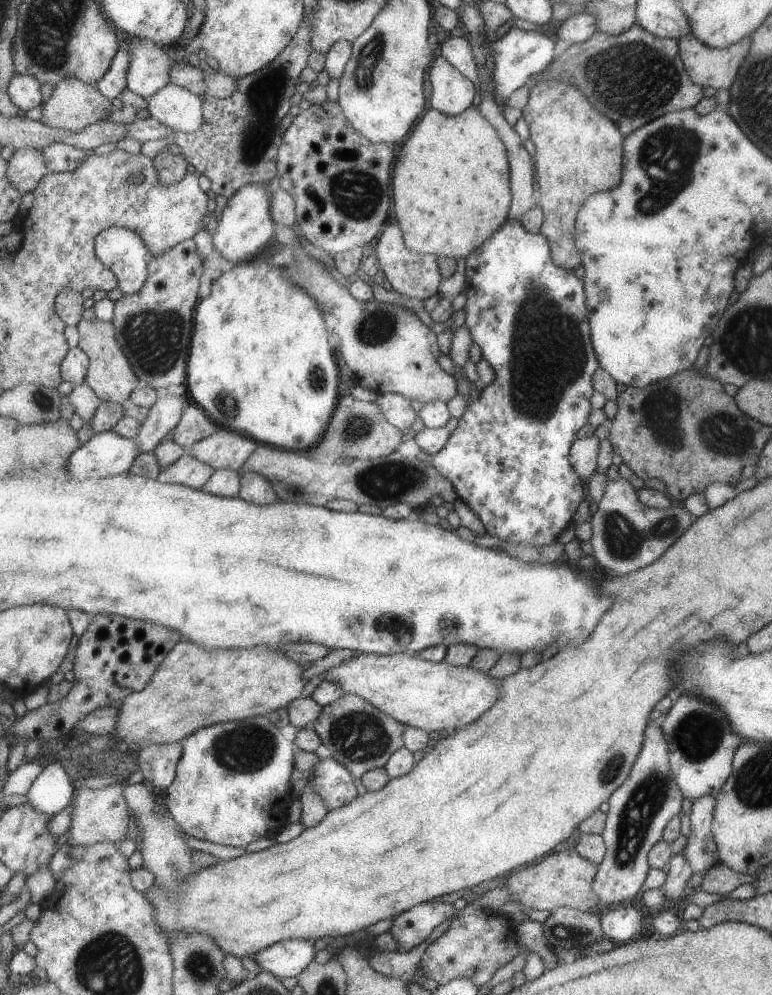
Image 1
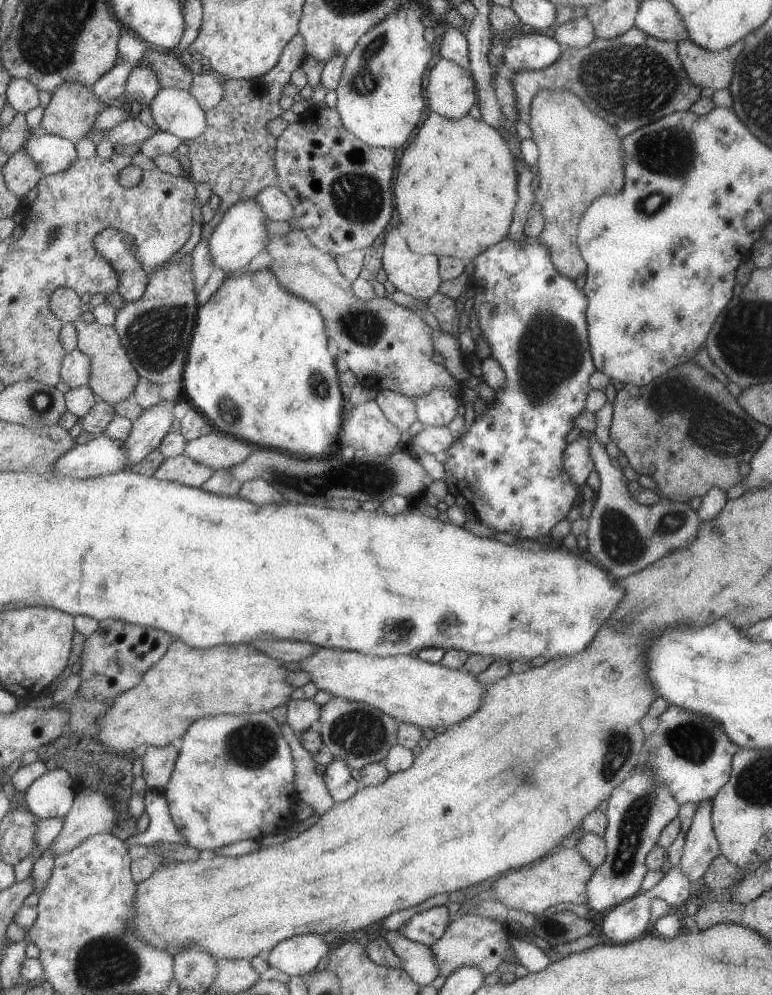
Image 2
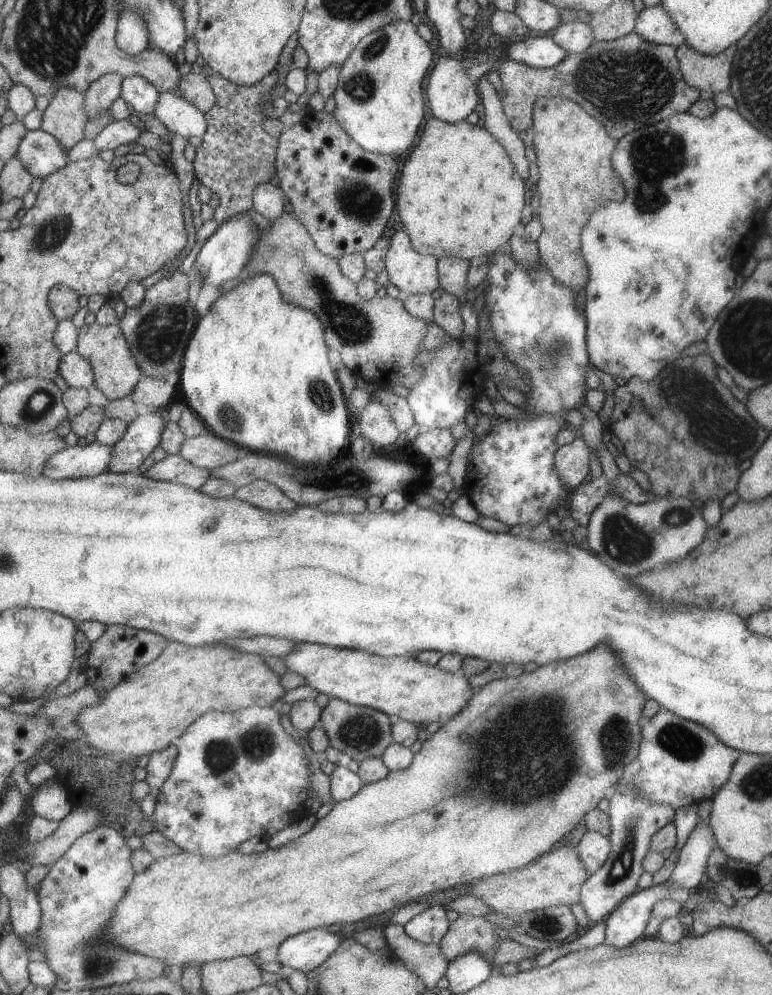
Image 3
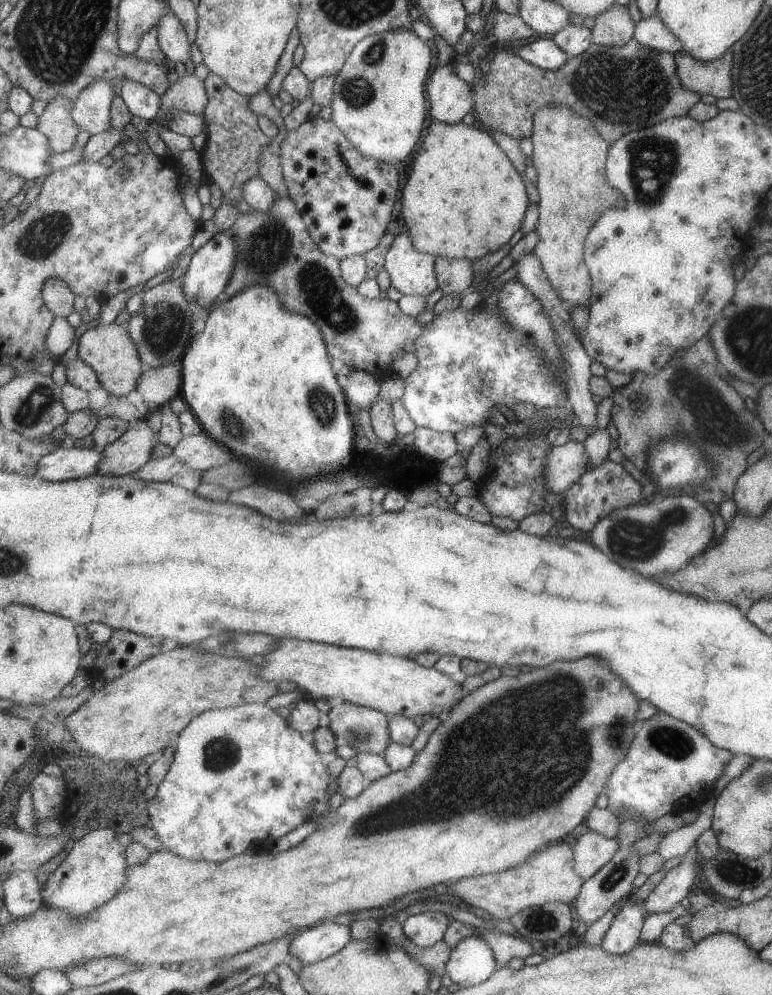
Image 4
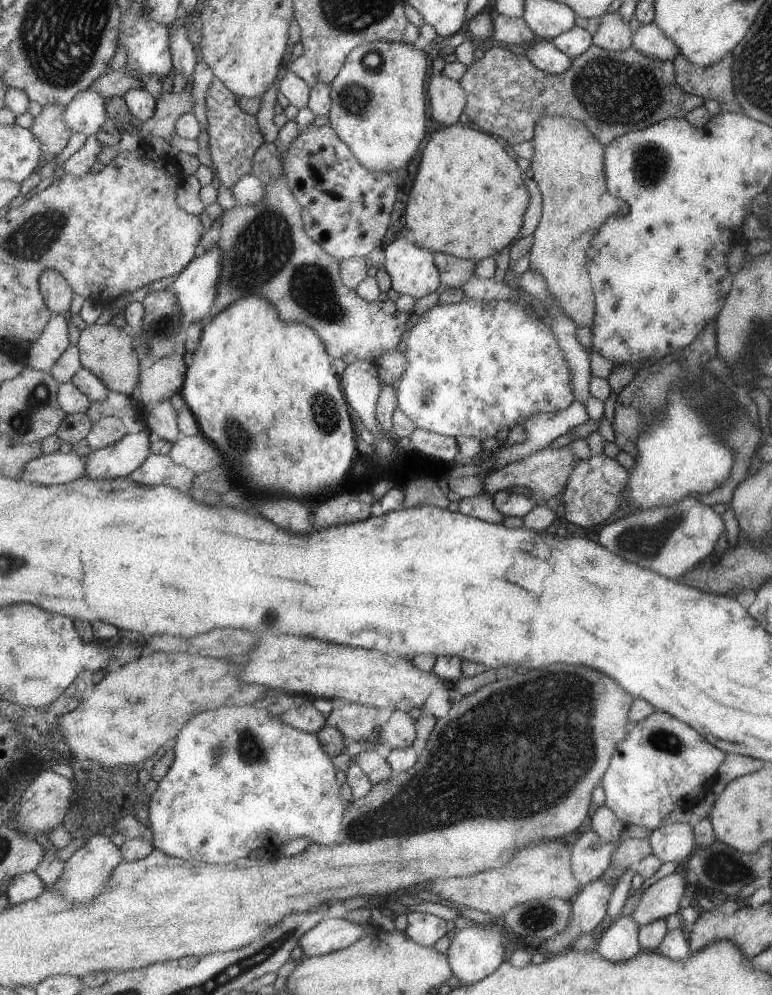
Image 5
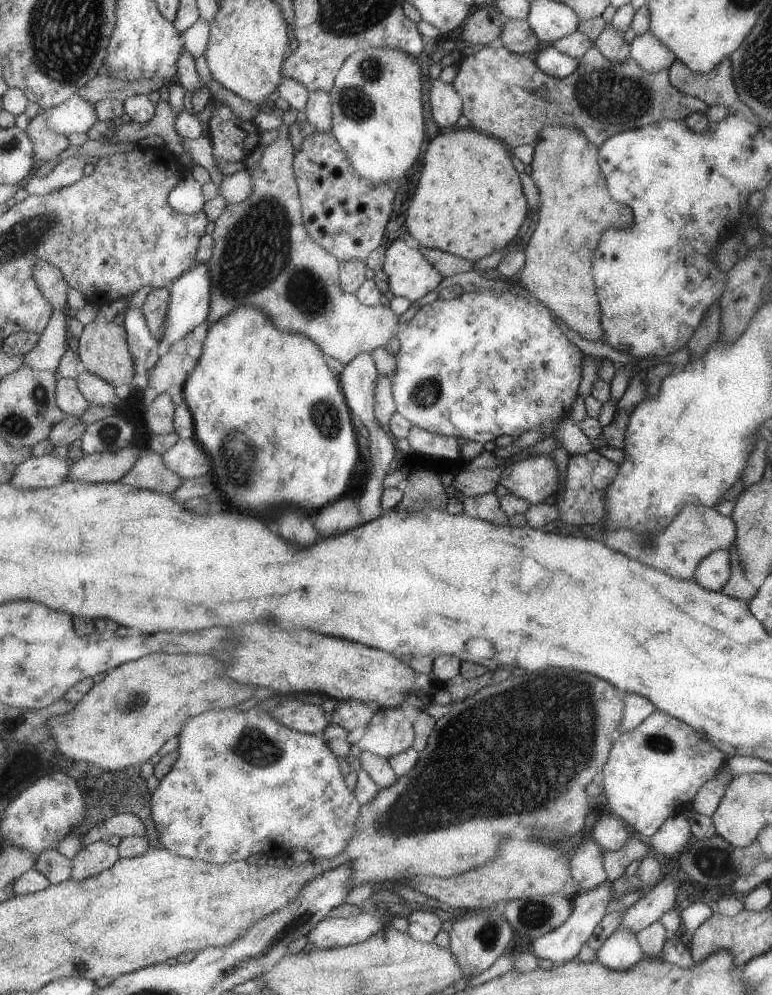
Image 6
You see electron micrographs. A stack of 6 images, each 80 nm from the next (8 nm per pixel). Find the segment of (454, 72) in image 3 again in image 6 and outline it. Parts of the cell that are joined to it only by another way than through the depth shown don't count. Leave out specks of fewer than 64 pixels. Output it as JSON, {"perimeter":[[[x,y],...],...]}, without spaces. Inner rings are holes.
{"perimeter":[[[434,81],[430,90],[430,105],[434,122],[441,131],[457,127],[457,120],[464,112],[464,101],[453,88],[453,83]]]}

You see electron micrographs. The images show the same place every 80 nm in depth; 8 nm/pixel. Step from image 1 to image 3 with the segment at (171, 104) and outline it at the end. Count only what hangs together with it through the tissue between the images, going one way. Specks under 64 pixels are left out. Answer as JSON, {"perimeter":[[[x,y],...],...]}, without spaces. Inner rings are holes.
{"perimeter":[[[173,91],[161,93],[155,116],[171,133],[186,140],[193,137],[202,139],[208,130],[206,114]]]}

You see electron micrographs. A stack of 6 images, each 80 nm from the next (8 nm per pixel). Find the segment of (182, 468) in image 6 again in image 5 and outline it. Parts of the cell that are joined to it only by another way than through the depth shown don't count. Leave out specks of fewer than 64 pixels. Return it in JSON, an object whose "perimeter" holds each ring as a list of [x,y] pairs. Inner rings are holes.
{"perimeter":[[[200,433],[180,438],[174,443],[169,458],[177,466],[185,466],[196,475],[214,470],[223,465],[221,452]]]}

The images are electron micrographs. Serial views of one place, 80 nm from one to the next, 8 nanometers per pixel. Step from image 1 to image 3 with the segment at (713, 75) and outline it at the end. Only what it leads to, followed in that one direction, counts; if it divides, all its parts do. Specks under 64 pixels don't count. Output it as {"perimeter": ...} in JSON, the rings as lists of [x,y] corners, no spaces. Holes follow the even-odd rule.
{"perimeter":[[[685,45],[677,48],[679,67],[685,82],[697,91],[710,91],[713,95],[721,94],[730,88],[733,54],[734,45],[730,45],[715,56],[699,54]]]}

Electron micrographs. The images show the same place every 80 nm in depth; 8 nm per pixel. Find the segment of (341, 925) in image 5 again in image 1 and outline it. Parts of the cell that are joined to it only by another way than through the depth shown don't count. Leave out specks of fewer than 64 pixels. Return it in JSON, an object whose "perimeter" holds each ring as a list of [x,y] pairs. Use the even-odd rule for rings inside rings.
{"perimeter":[[[287,939],[276,942],[253,956],[261,970],[267,970],[280,979],[289,976],[297,978],[307,965],[315,961],[317,948],[313,946],[313,941]]]}

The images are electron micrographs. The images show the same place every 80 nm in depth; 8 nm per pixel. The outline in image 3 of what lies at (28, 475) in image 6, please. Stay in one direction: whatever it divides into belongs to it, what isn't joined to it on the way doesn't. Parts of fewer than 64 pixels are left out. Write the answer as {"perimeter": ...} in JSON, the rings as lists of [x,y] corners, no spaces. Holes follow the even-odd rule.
{"perimeter":[[[94,441],[87,446],[65,448],[53,454],[43,466],[44,477],[51,476],[51,480],[81,479],[95,477],[110,470],[114,462],[115,448]]]}

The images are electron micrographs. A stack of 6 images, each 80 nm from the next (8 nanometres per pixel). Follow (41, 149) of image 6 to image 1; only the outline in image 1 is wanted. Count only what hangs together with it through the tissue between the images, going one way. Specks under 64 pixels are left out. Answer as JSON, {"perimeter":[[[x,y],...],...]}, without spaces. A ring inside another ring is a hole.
{"perimeter":[[[64,78],[54,87],[49,100],[42,105],[42,121],[50,127],[82,131],[89,125],[109,118],[115,110],[113,102],[99,90],[97,85],[83,82],[80,78]]]}

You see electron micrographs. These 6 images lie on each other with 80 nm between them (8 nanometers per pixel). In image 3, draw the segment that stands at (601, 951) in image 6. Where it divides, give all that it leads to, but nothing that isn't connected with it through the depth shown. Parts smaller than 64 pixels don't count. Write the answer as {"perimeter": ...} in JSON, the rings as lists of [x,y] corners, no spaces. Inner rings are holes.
{"perimeter":[[[669,880],[637,891],[607,916],[605,940],[602,945],[619,950],[641,940],[655,902],[668,899],[672,902],[684,903],[689,897],[692,897],[690,891],[675,888],[673,884],[669,886]]]}

